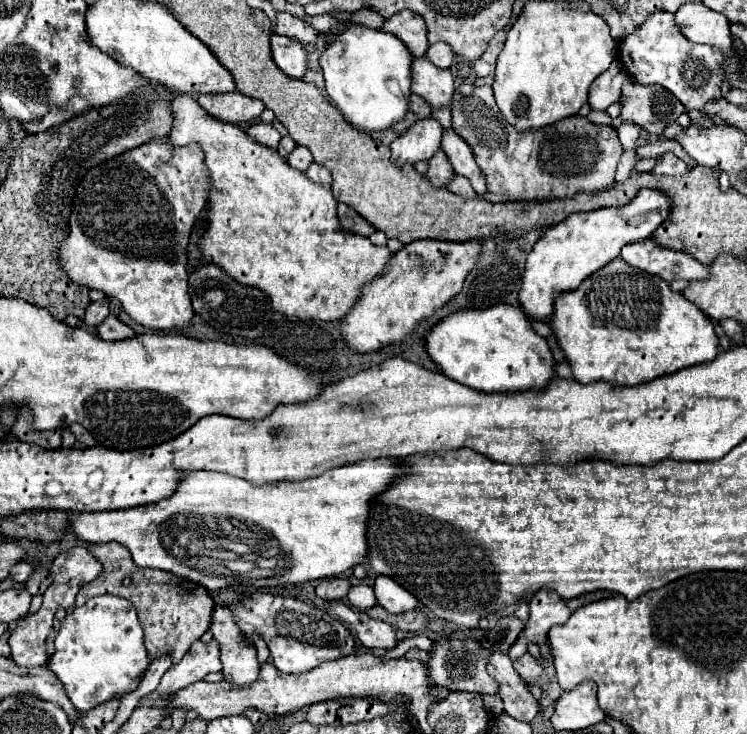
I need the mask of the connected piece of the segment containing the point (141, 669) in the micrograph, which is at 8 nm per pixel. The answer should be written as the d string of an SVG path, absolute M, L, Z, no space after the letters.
M98 596L88 600L84 606L74 608L60 622L54 646L56 652L48 666L62 680L68 698L80 712L88 712L116 694L136 690L148 670L142 626L134 606L120 596Z

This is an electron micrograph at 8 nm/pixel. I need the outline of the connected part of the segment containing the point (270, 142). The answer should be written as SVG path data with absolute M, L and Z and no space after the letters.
M256 122L248 128L248 136L252 136L258 144L268 146L270 150L278 150L280 144L280 134L274 130L272 124L264 124L264 122Z

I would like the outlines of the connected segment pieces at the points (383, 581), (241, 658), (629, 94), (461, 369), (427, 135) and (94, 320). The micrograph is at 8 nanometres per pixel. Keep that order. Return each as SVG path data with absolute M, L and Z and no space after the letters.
M386 576L376 578L374 592L376 592L378 604L392 614L402 614L408 610L416 610L420 606L418 600L408 590L404 590L400 584L396 584Z
M216 606L210 632L222 648L222 674L230 684L250 684L258 678L260 664L256 660L254 644L244 638L242 630L234 624L234 616L228 608Z
M628 80L622 88L622 118L642 126L646 132L662 136L666 126L674 124L686 108L662 86L642 86Z
M498 304L486 310L456 312L438 322L426 336L426 350L442 372L484 394L542 392L554 378L554 356L520 308Z
M436 118L420 120L390 144L392 164L402 168L404 164L414 166L420 160L430 160L442 146L442 132L444 130Z
M100 300L100 302L92 302L88 308L86 308L86 314L84 314L84 322L92 328L98 328L102 324L102 320L108 316L108 300Z

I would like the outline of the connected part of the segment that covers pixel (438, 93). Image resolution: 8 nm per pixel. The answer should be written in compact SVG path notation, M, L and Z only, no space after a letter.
M416 58L412 64L412 92L434 108L450 108L454 96L452 72L434 66L428 58Z

